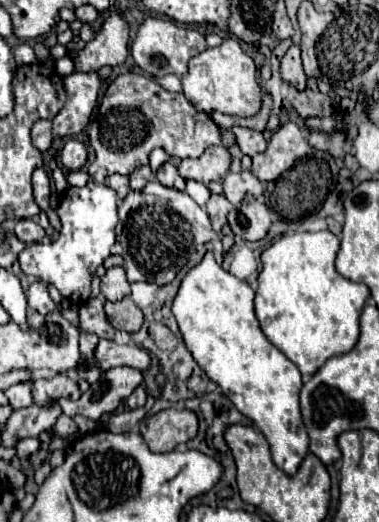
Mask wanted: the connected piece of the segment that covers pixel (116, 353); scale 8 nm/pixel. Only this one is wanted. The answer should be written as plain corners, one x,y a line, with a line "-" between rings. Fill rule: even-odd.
99,340
95,348
95,358
101,370
109,368
119,368
119,366
129,366
135,370
147,370
151,368
151,356
149,356
149,366
147,366
147,350
139,346
127,346
127,344
115,344
113,340

